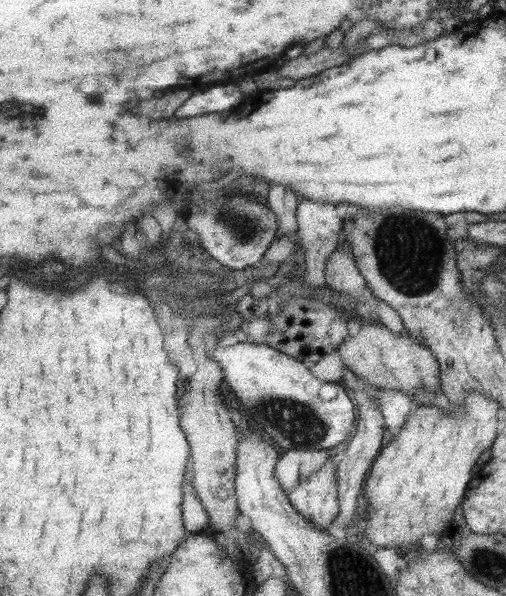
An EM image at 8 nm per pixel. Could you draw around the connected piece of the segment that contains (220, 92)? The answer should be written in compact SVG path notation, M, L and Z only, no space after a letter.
M236 84L210 86L192 93L176 109L172 117L186 119L186 117L196 117L206 113L230 113L236 110L245 99L246 97L240 93Z

